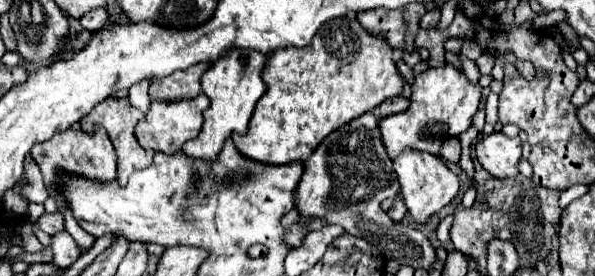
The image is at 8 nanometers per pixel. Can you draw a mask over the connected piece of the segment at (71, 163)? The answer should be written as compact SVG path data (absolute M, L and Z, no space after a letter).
M67 129L63 133L55 133L51 139L33 145L31 149L31 157L37 161L41 173L43 173L43 181L45 187L49 191L49 197L55 199L57 203L57 211L63 215L65 219L65 229L71 233L71 237L77 241L77 245L81 247L81 251L89 251L95 237L89 235L87 231L81 229L81 225L75 221L71 207L67 205L67 199L61 193L63 187L63 179L65 177L83 177L83 179L91 179L91 181L101 181L101 183L109 183L117 179L117 155L113 151L113 145L107 137L107 133L103 129L95 129L95 133L85 133L85 131L73 131Z

